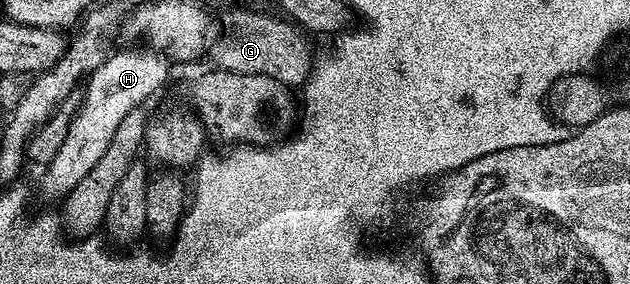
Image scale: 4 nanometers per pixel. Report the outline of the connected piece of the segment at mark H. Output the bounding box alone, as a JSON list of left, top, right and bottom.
[38,51,171,201]

